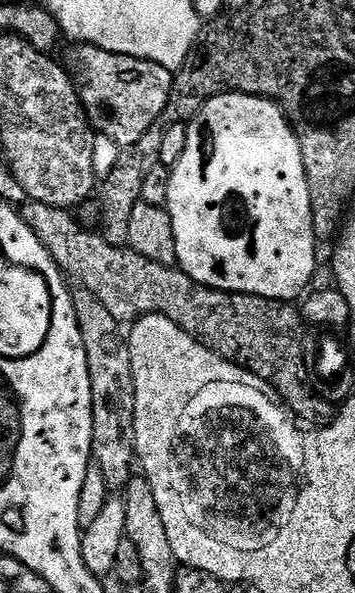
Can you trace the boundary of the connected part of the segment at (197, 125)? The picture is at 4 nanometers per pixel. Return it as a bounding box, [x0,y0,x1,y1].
[165,92,320,302]

